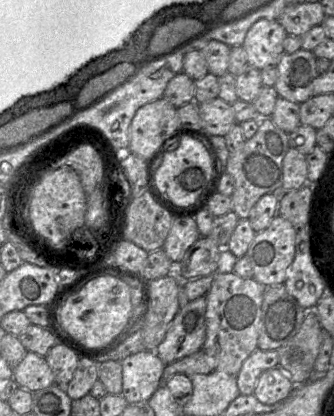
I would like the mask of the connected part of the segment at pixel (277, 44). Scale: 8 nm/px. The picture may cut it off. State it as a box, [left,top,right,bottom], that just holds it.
[243,19,287,70]

